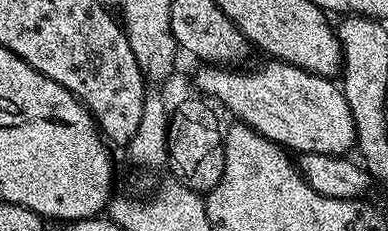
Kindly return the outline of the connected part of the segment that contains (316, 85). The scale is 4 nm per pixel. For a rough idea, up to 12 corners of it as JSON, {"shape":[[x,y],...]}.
{"shape":[[269,58],[204,65],[233,120],[300,155],[347,156],[354,117],[331,78]]}

